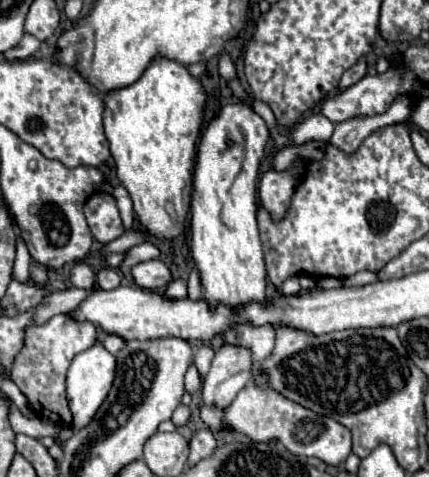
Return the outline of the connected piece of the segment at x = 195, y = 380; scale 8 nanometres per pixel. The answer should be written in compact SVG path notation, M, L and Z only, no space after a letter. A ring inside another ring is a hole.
M190 366L188 372L186 372L186 392L188 392L188 394L196 394L196 392L200 392L200 390L202 390L200 374L198 374L198 370L196 370L194 366Z

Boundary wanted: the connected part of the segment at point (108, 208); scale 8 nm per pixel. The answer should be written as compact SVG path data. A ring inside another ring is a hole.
M106 192L92 194L84 206L84 214L92 230L92 236L98 242L108 244L124 234L124 224L112 194Z

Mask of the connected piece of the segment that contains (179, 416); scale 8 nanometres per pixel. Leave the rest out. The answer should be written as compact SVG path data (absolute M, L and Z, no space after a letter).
M180 404L180 406L174 410L174 414L172 414L172 422L174 422L176 428L186 426L188 418L190 418L190 408L188 408L188 406L182 406L182 404Z

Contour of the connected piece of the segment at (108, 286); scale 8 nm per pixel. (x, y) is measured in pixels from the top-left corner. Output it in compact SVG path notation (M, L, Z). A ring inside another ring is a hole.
M102 268L102 270L98 270L96 278L98 278L98 286L102 290L114 290L114 288L118 288L122 284L120 272L116 268Z

